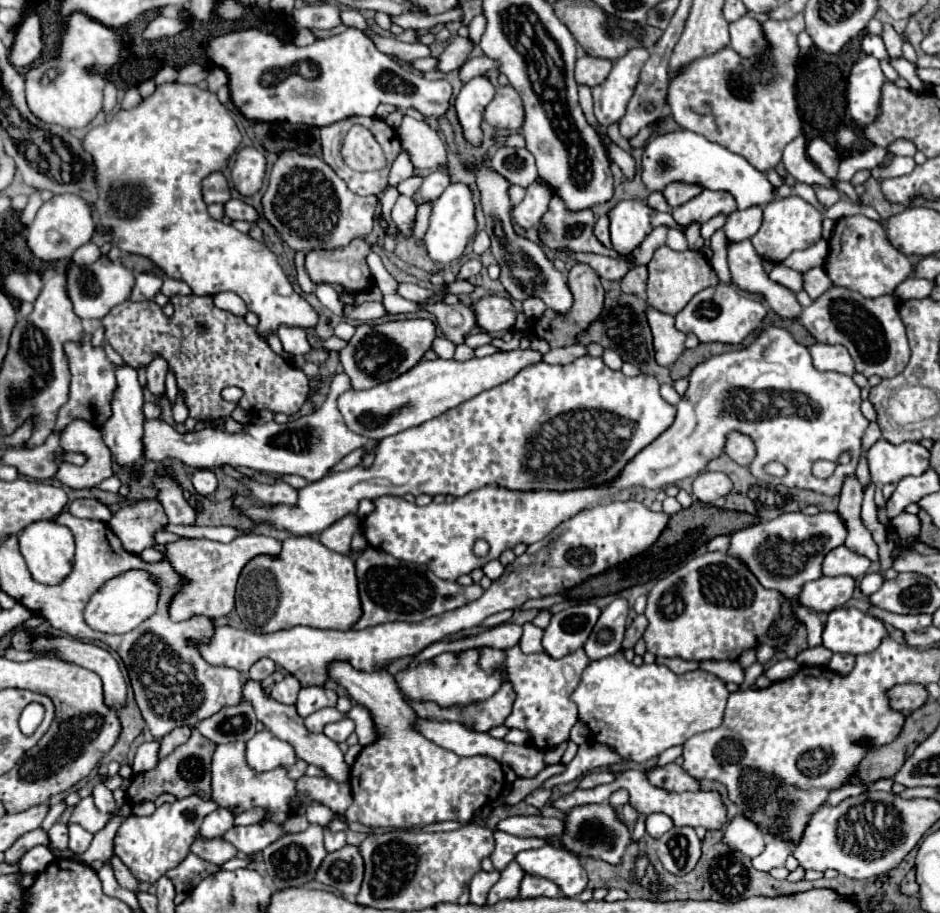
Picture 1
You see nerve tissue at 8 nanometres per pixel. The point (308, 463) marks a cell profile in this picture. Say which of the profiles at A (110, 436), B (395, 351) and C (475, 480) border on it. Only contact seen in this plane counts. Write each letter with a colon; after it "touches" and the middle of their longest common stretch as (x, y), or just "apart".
A: touches (142, 440)
B: touches (348, 377)
C: touches (320, 478)

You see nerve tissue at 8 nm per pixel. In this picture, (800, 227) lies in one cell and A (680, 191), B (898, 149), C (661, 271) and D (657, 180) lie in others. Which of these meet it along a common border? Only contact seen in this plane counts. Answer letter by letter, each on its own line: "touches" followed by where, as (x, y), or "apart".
A: apart
B: apart
C: apart
D: touches (769, 201)

